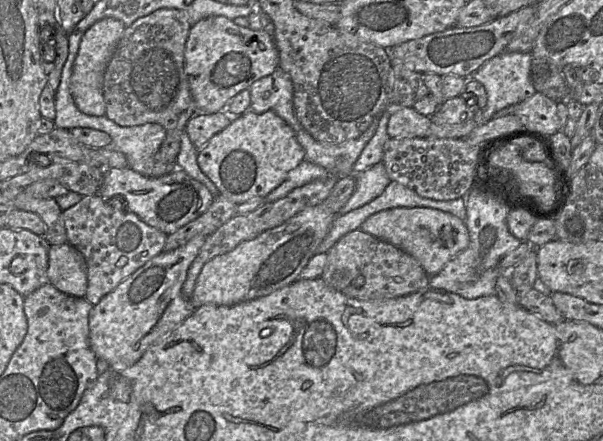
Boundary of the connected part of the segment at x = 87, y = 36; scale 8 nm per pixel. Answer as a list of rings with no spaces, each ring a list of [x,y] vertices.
[[[105,18],[93,24],[82,36],[70,79],[70,93],[77,108],[86,115],[106,114],[103,97],[104,73],[125,29],[119,20]]]

